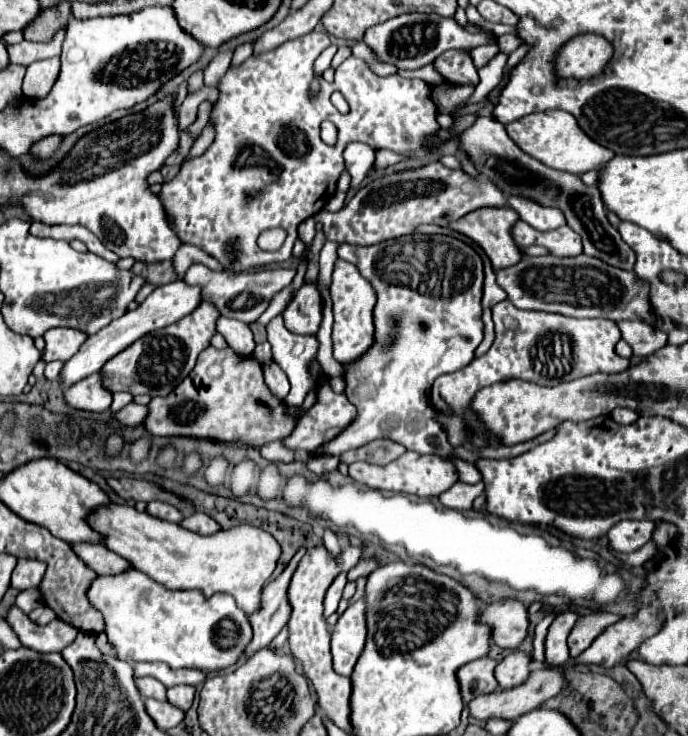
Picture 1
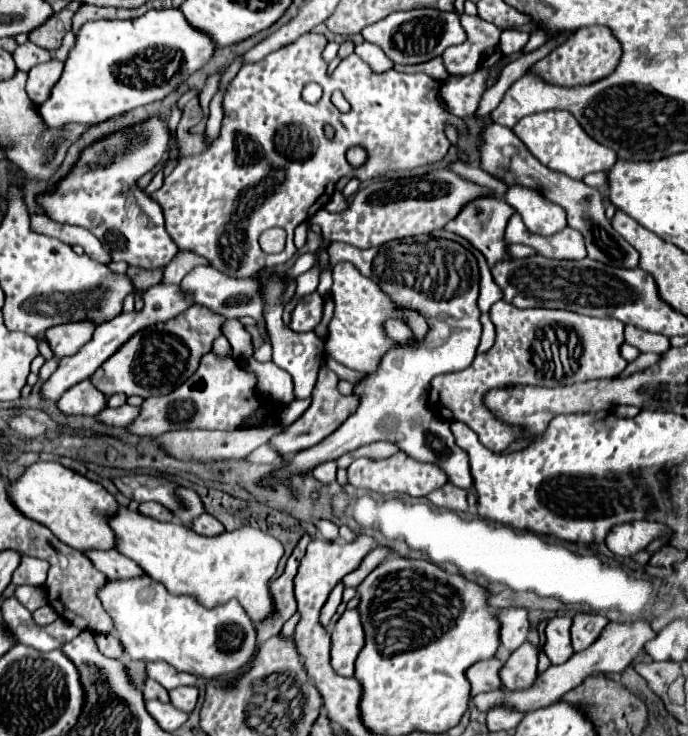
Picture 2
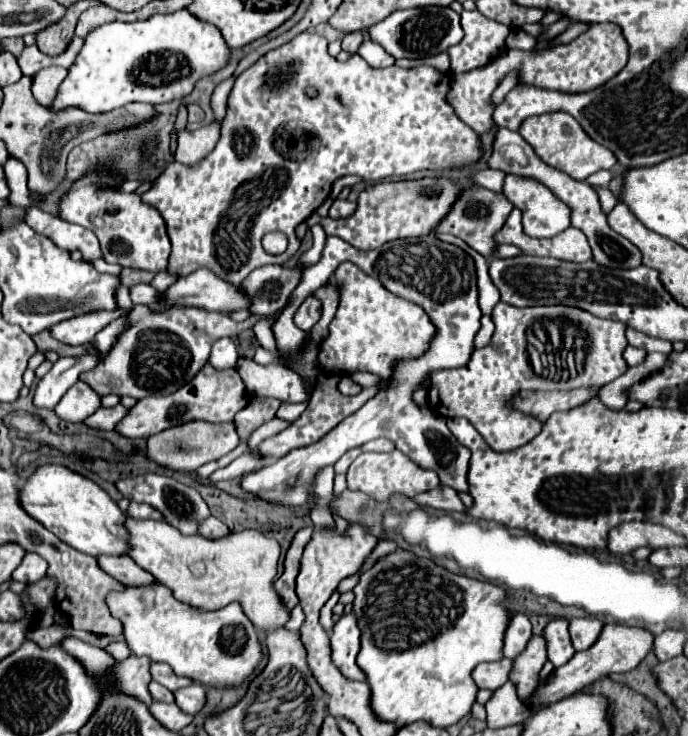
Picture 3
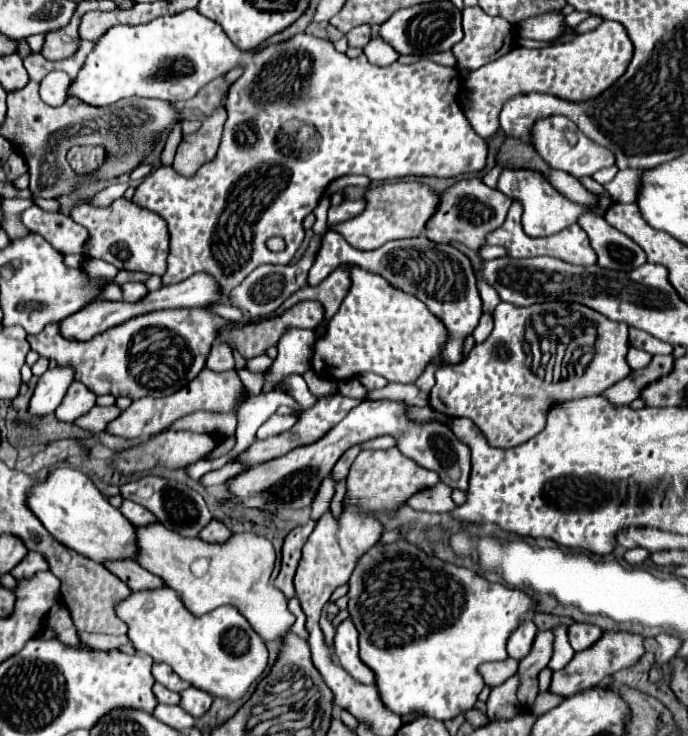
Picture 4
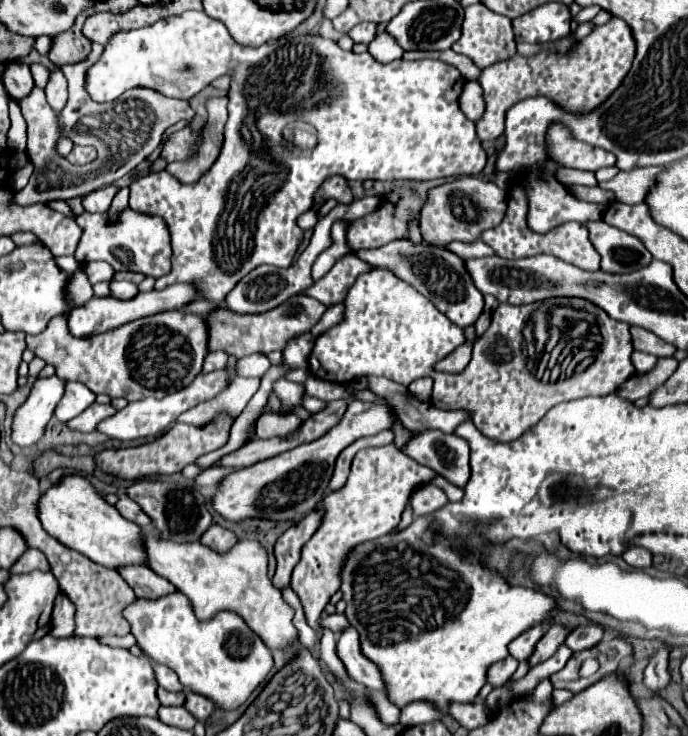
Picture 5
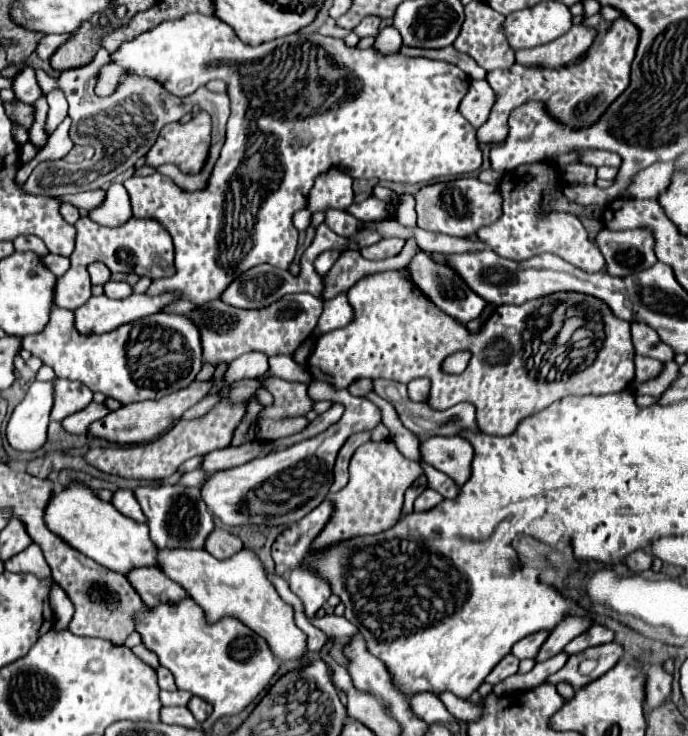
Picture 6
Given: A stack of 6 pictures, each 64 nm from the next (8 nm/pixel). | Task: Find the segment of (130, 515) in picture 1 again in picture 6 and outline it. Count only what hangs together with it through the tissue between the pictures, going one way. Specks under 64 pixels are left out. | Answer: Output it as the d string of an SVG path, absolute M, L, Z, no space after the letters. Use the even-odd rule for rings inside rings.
M244 546L226 560L214 558L204 548L156 548L156 558L158 568L170 580L180 584L194 602L198 602L210 624L224 616L234 616L262 636L280 660L296 660L302 656L306 636L294 624L294 608L278 596L274 584L266 578L264 564L252 548Z

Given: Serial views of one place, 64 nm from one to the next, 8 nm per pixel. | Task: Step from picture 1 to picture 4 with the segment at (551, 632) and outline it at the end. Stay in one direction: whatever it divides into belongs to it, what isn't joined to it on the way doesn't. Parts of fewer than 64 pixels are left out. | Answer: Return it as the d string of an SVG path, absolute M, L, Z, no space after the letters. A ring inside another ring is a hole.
M564 624L554 626L552 634L554 634L554 654L552 654L552 660L550 660L550 668L552 670L562 670L570 662L570 658L574 656L574 650L568 642Z

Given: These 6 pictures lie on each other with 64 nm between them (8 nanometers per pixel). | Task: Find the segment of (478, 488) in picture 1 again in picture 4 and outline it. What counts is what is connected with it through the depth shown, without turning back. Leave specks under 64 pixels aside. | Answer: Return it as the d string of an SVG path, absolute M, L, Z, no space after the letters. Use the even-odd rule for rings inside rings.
M438 482L434 488L420 490L416 496L408 500L408 504L416 510L426 510L426 512L450 512L456 508L452 500L452 488L444 486Z

